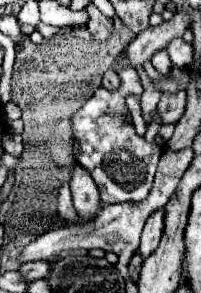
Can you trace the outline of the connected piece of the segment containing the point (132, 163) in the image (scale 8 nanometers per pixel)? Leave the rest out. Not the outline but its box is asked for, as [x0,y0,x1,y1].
[71,68,163,204]

